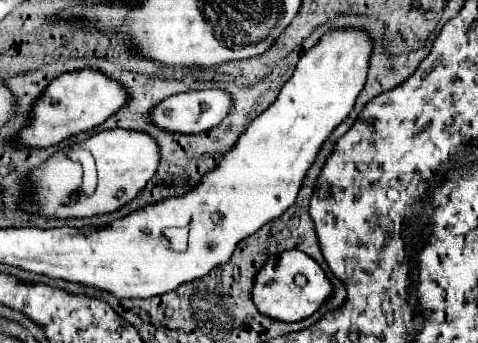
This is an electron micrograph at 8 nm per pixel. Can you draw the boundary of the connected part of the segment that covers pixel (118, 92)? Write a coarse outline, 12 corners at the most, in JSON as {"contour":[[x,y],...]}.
{"contour":[[95,68],[57,76],[21,146],[53,146],[101,126],[129,102]]}

